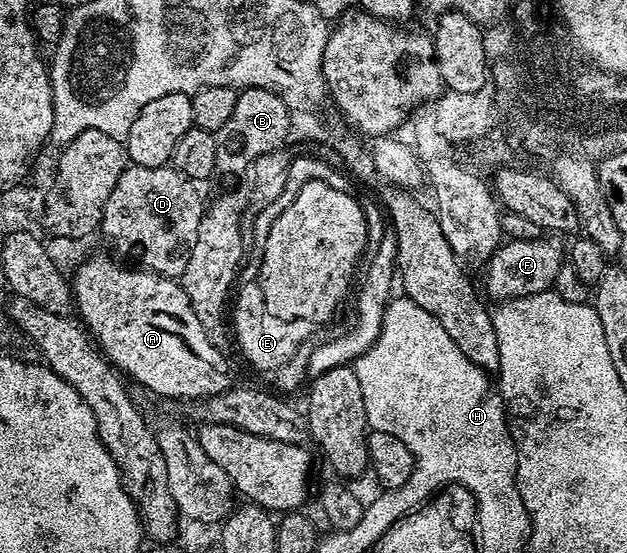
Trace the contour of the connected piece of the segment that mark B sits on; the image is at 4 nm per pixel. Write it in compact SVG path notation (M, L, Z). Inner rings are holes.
M260 87L241 89L231 117L215 133L215 173L220 176L234 172L243 177L260 156L281 149L288 142L290 114L291 109L276 93Z

